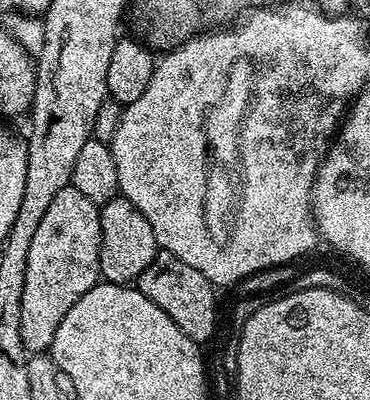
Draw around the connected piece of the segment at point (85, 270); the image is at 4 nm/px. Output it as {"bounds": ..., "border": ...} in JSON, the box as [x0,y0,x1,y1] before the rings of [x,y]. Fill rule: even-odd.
{"bounds":[20,184,101,351],"border":[[[69,184],[50,200],[50,208],[30,240],[20,305],[20,344],[25,351],[47,351],[62,316],[101,281],[100,248],[100,206]]]}

